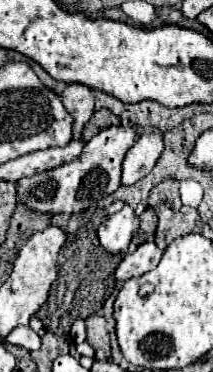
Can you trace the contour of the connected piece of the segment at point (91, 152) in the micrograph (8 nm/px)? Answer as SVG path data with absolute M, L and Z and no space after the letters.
M111 126L85 142L83 152L59 168L23 178L17 182L17 198L33 212L41 214L77 214L97 204L101 198L113 194L121 184L121 162L133 146L137 134L133 128Z

